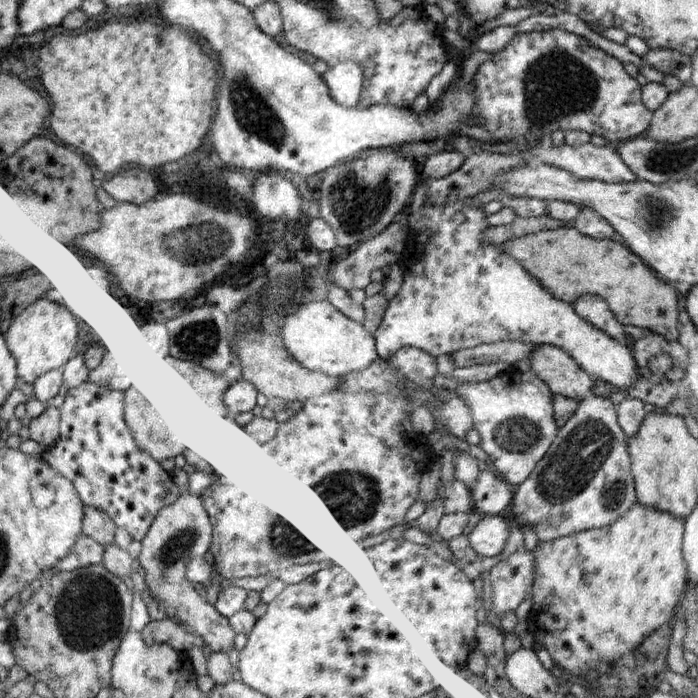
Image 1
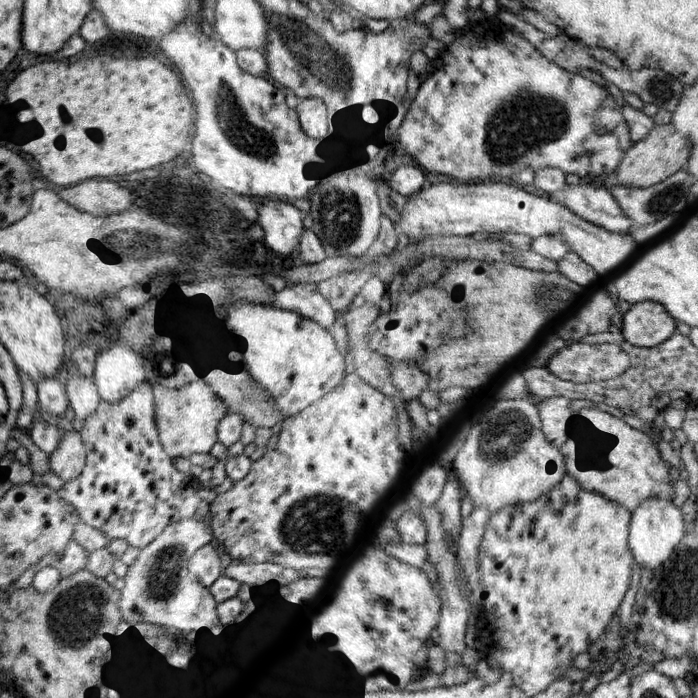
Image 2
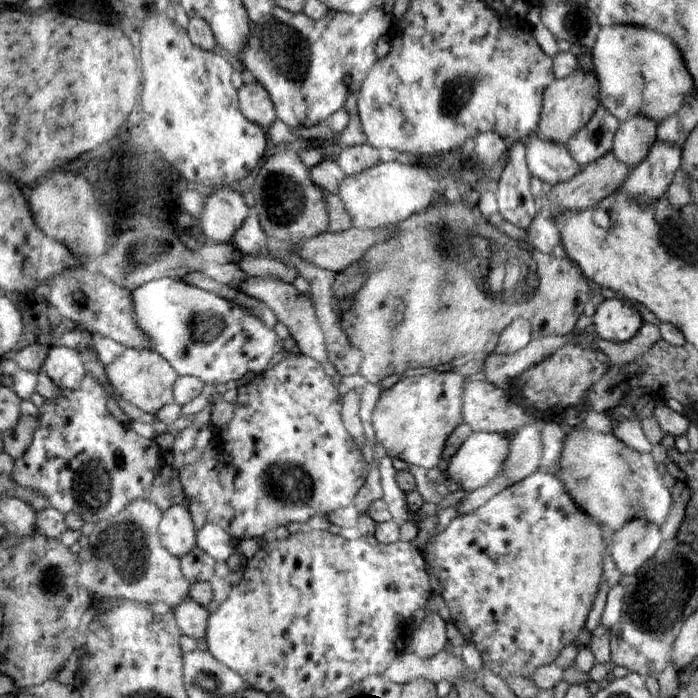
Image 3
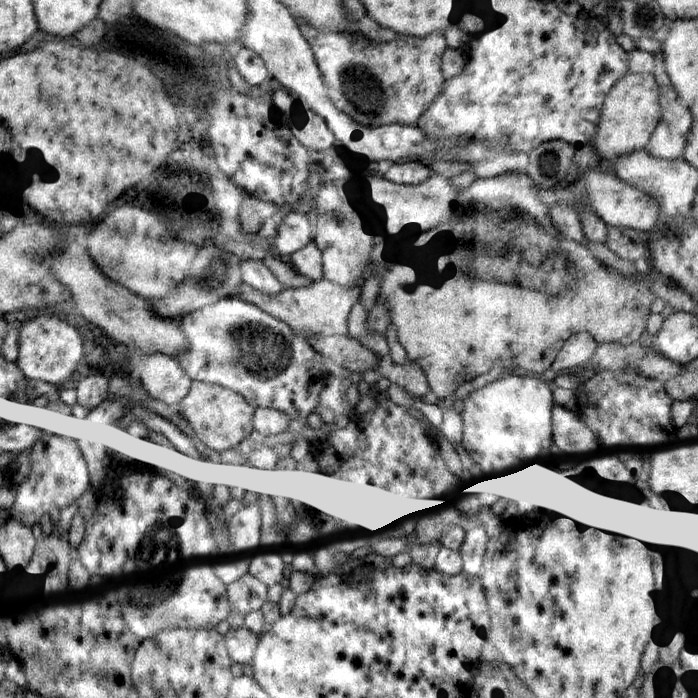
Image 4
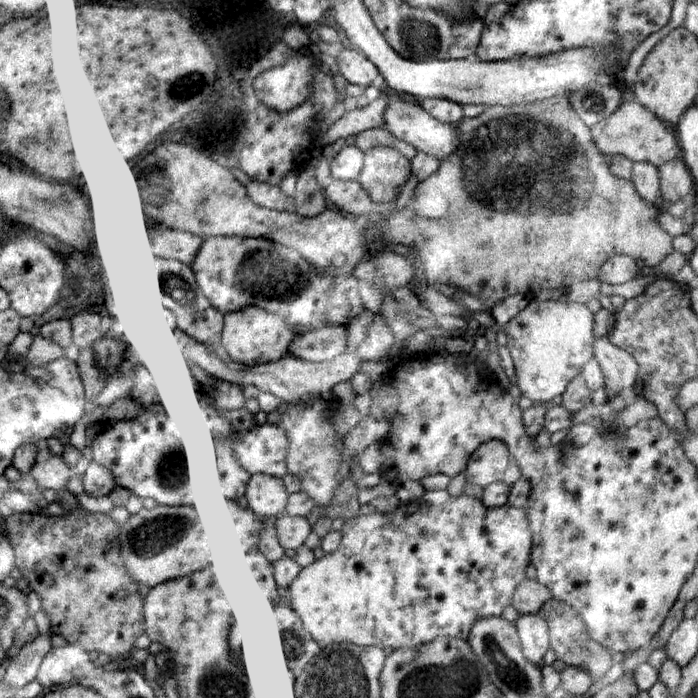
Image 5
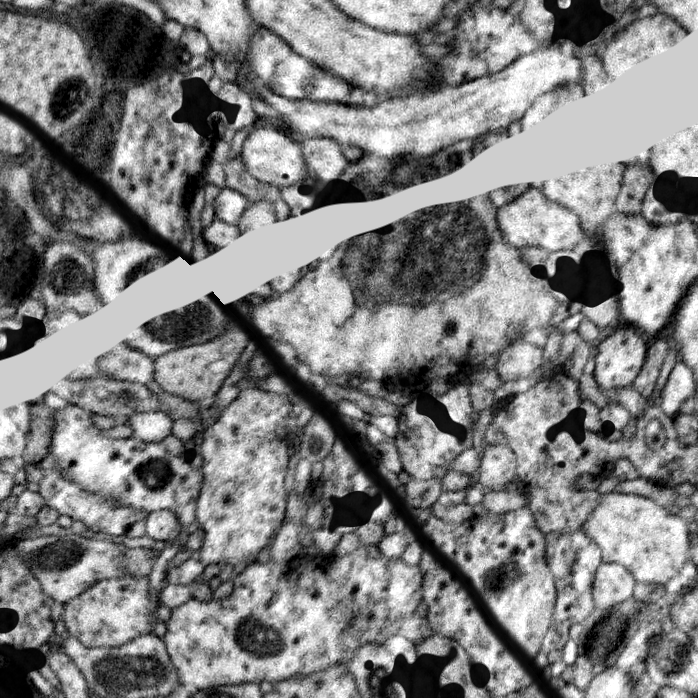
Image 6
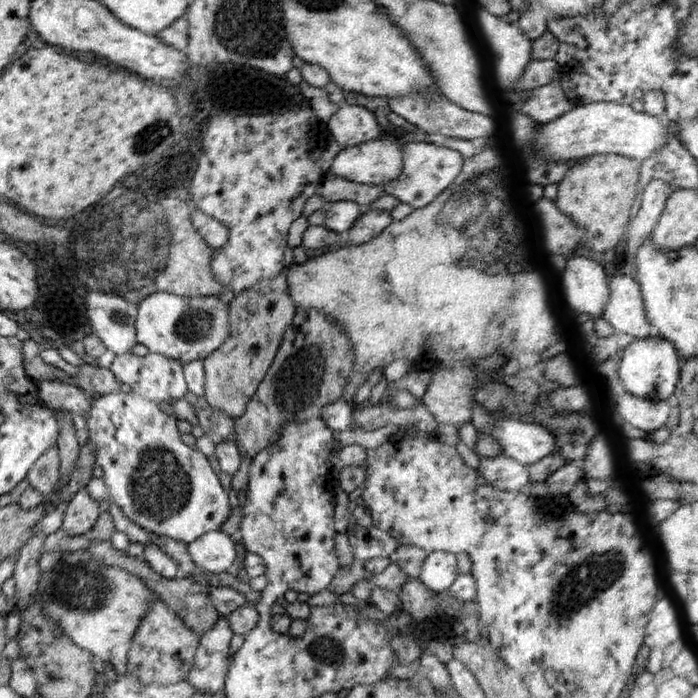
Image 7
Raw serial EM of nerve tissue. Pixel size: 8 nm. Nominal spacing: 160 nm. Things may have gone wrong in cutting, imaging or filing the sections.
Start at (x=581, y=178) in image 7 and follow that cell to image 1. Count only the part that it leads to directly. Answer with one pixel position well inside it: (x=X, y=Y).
(x=688, y=113)

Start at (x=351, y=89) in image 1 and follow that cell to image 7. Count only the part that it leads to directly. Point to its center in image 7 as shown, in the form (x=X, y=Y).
(x=353, y=127)

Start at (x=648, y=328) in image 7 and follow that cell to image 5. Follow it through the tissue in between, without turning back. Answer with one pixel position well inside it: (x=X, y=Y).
(x=675, y=180)

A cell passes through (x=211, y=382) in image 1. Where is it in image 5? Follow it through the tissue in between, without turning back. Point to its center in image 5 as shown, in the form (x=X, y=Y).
(x=254, y=337)

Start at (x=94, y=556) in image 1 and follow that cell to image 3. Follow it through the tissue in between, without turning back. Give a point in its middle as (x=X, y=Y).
(x=20, y=520)

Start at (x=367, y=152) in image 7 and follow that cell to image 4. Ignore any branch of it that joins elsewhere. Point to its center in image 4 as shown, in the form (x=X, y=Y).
(x=404, y=211)

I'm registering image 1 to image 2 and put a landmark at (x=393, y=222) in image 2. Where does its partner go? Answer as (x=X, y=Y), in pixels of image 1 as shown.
(x=425, y=202)

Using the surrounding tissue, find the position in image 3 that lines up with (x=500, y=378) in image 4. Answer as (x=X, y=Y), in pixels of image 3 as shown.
(x=430, y=373)

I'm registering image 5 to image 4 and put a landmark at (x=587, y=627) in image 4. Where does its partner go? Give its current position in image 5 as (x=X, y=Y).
(x=635, y=544)

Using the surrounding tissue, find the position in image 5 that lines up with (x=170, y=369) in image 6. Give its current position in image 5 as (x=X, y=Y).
(x=240, y=329)

